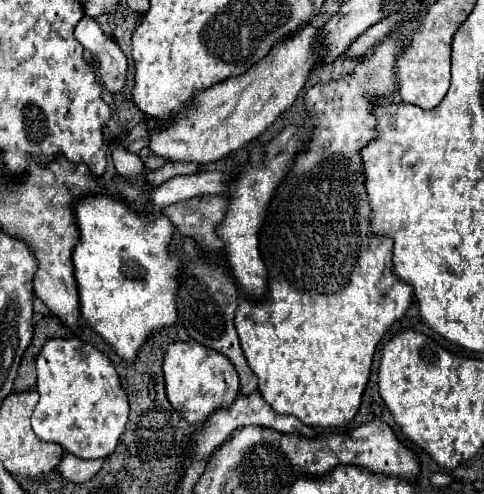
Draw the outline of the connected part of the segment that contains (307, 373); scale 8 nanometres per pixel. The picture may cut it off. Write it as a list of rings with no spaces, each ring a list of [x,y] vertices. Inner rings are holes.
[[[383,38],[383,42],[377,44],[375,50],[371,52],[371,58],[363,58],[363,64],[355,68],[353,76],[341,78],[341,80],[329,82],[329,84],[315,84],[313,88],[307,90],[305,108],[315,118],[313,134],[311,134],[307,150],[297,156],[291,174],[279,186],[279,190],[277,190],[277,194],[275,194],[275,198],[273,198],[273,202],[269,206],[269,214],[265,218],[263,230],[261,230],[261,254],[263,254],[263,260],[265,260],[267,272],[269,272],[269,294],[259,304],[257,302],[253,304],[253,302],[241,298],[237,314],[235,314],[235,326],[237,326],[237,334],[239,334],[239,340],[241,340],[243,354],[247,358],[249,368],[253,370],[253,374],[259,380],[259,394],[265,398],[265,402],[277,414],[297,416],[307,426],[321,426],[321,428],[345,426],[345,424],[349,424],[355,418],[355,414],[359,410],[359,404],[361,404],[363,390],[365,390],[367,380],[369,380],[375,348],[381,342],[381,338],[387,334],[387,330],[397,320],[401,320],[405,316],[405,312],[407,312],[407,308],[411,304],[411,288],[409,288],[409,284],[399,282],[393,276],[393,272],[391,272],[391,248],[393,248],[393,242],[391,240],[377,240],[371,234],[369,216],[367,216],[369,210],[367,210],[367,200],[365,200],[365,194],[363,194],[363,174],[361,174],[361,162],[359,162],[361,146],[365,146],[369,142],[369,138],[375,138],[375,118],[369,114],[369,104],[371,102],[379,102],[379,96],[383,96],[383,94],[395,92],[393,64],[395,64],[395,46],[387,46],[387,38]]]

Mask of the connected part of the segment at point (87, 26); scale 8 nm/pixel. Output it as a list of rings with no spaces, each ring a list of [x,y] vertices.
[[[85,16],[75,28],[77,42],[95,58],[99,74],[109,92],[119,92],[127,76],[127,58],[115,38],[105,36],[95,18]]]

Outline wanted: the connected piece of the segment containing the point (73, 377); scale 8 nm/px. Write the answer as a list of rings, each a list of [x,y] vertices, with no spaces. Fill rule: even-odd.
[[[51,338],[35,364],[41,396],[31,418],[35,436],[43,442],[61,444],[63,450],[83,460],[113,454],[129,418],[129,404],[111,360],[79,338]]]

